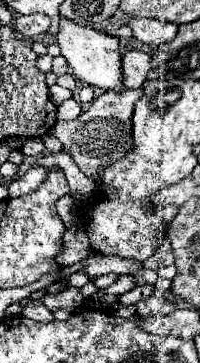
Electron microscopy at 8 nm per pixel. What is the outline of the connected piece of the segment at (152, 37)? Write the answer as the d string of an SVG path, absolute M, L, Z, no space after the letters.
M136 17L136 19L130 19L126 25L132 29L134 39L148 43L154 49L158 45L164 45L166 41L172 41L178 33L178 25L174 25L170 21L162 21L162 19Z

